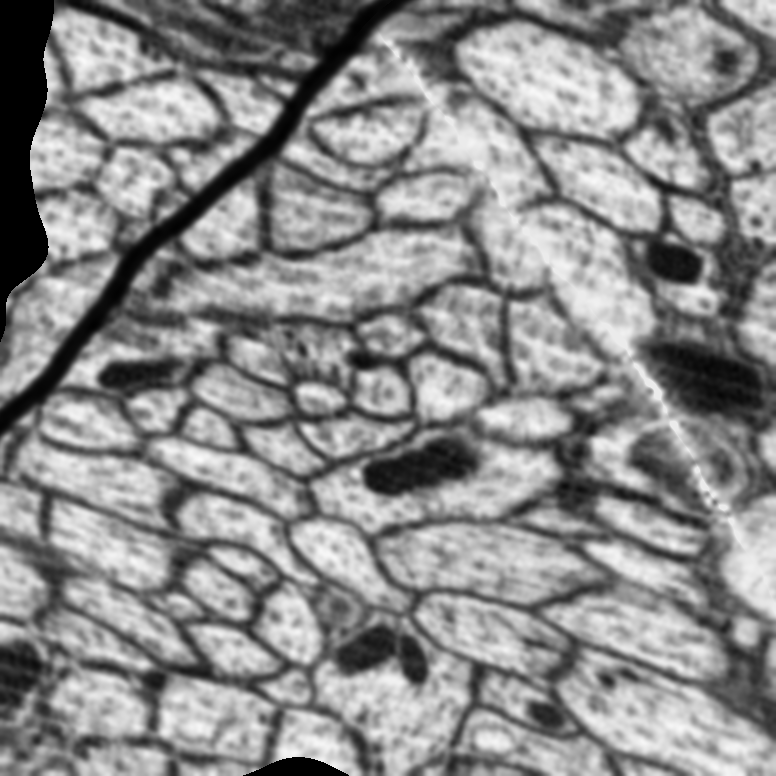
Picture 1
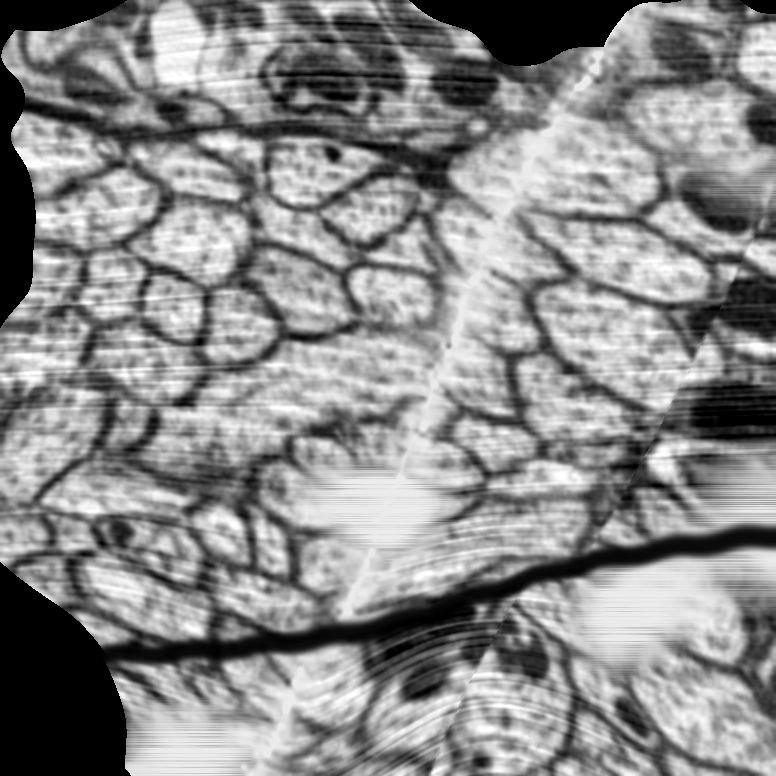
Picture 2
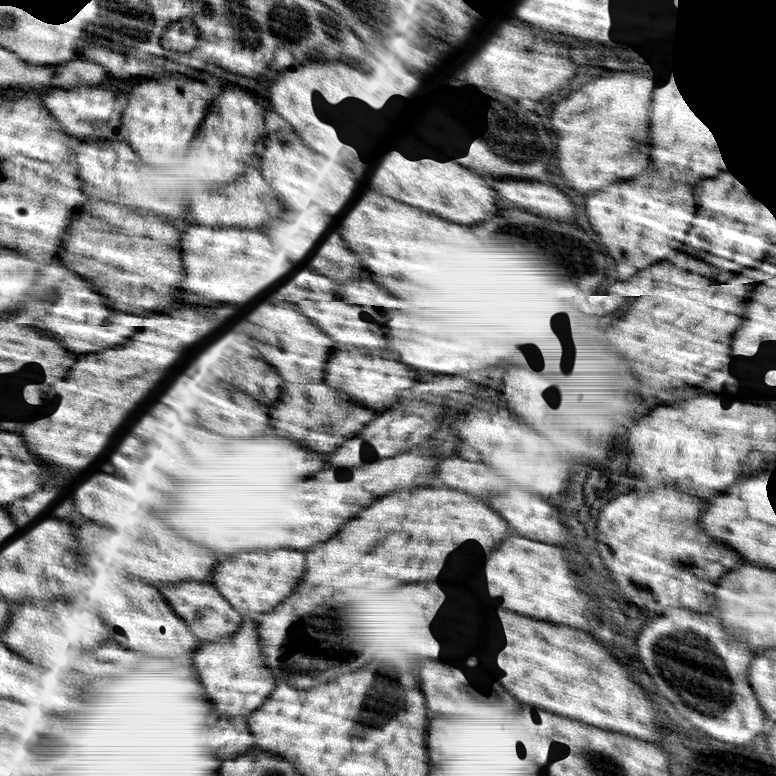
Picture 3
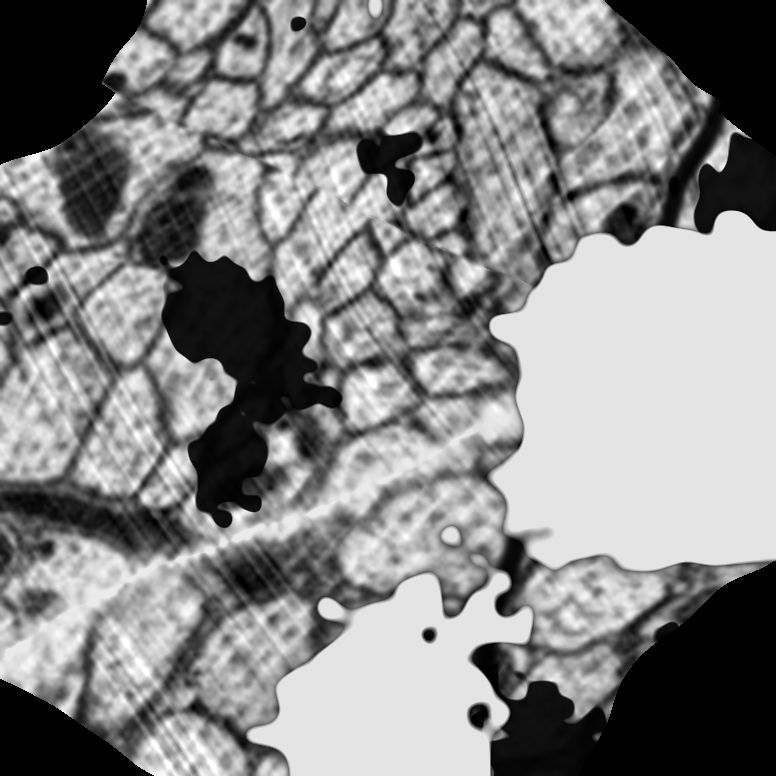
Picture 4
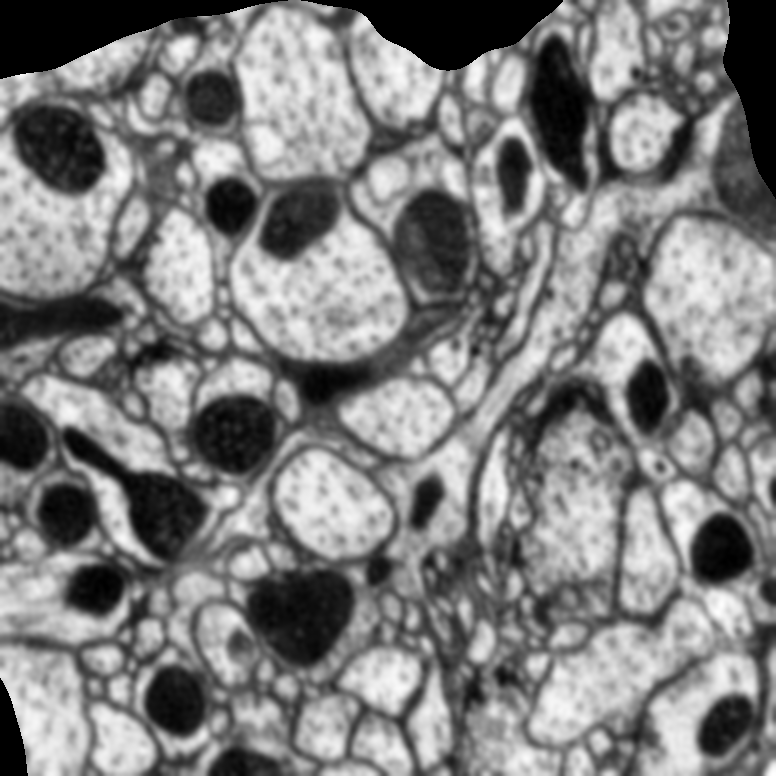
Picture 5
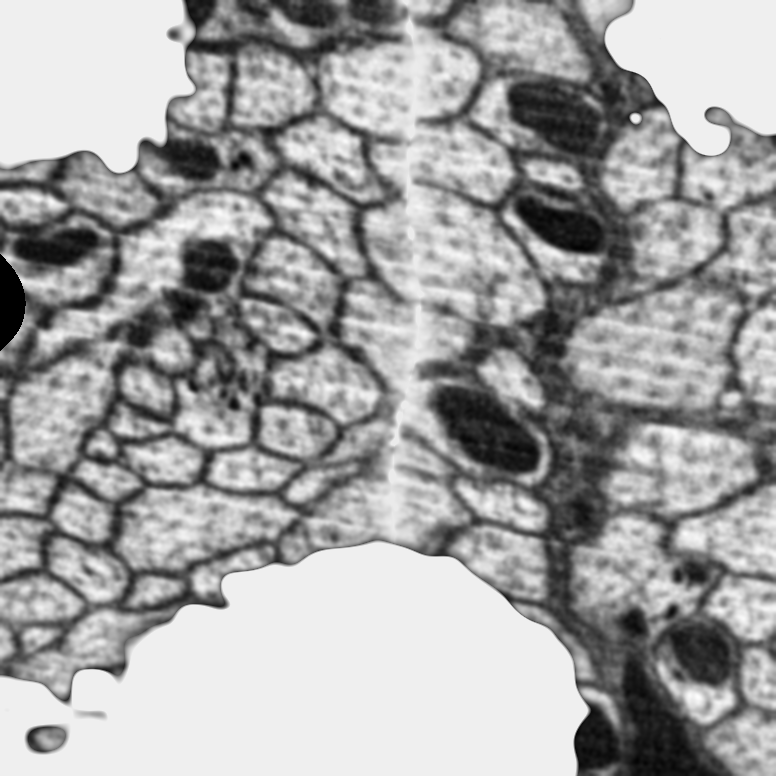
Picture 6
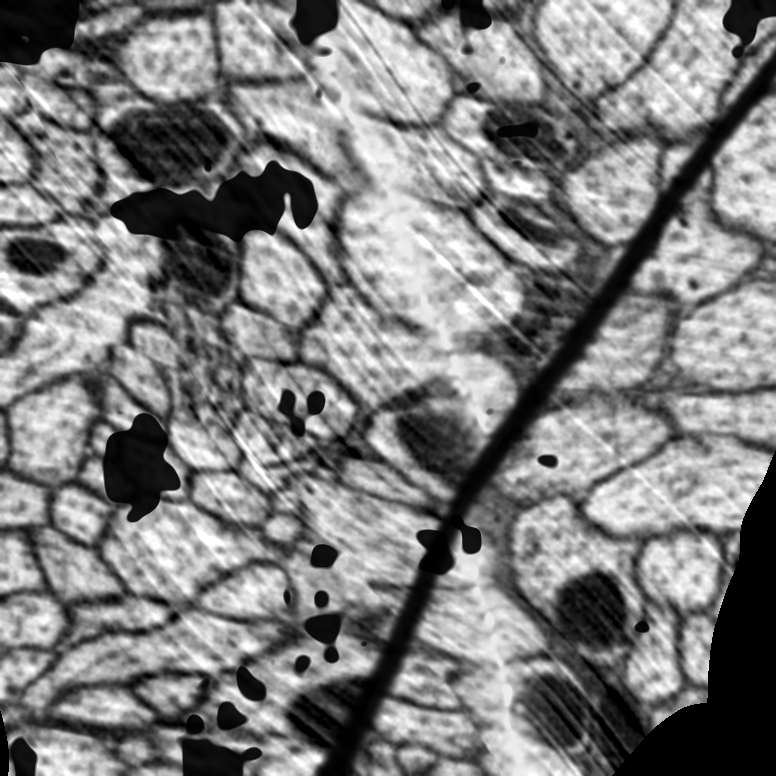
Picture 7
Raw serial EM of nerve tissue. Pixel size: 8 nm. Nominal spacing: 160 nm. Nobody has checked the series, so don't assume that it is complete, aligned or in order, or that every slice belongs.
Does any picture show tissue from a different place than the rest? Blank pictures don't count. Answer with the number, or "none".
5

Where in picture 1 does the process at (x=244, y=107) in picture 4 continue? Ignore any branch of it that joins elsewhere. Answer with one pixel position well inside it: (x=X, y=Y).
(x=288, y=622)

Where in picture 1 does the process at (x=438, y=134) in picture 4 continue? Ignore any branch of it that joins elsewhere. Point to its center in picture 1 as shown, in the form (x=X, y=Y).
(x=155, y=410)

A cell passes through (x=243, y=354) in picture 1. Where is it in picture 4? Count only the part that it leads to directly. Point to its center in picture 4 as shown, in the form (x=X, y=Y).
(x=468, y=273)

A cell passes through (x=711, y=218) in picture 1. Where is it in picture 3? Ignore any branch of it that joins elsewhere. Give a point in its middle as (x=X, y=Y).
(x=547, y=200)

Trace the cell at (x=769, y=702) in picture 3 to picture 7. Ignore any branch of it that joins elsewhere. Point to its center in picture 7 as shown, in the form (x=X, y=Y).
(x=704, y=654)

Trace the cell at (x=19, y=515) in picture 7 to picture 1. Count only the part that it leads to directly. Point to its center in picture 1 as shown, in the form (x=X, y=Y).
(x=73, y=419)

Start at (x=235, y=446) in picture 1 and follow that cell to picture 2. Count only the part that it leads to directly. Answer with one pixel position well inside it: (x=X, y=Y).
(x=273, y=552)

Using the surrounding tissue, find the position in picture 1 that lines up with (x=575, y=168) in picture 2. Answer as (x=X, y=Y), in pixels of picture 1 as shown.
(x=534, y=74)

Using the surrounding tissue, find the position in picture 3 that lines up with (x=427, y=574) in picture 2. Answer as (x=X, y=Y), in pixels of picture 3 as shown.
(x=318, y=523)

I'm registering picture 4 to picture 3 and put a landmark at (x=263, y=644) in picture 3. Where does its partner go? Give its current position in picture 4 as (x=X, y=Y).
(x=230, y=177)

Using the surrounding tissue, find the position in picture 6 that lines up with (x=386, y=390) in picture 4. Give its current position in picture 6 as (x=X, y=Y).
(x=352, y=376)

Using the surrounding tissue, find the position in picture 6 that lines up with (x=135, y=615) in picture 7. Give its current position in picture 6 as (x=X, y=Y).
(x=123, y=598)

